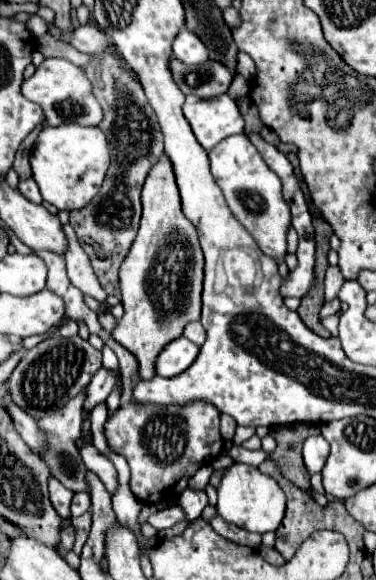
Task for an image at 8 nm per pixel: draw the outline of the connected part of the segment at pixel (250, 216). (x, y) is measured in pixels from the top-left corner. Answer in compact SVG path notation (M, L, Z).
M246 134L224 138L212 152L208 152L210 172L224 192L232 216L252 234L260 250L270 258L282 258L286 252L286 234L290 228L290 208L282 198L280 178L264 164L262 156Z

